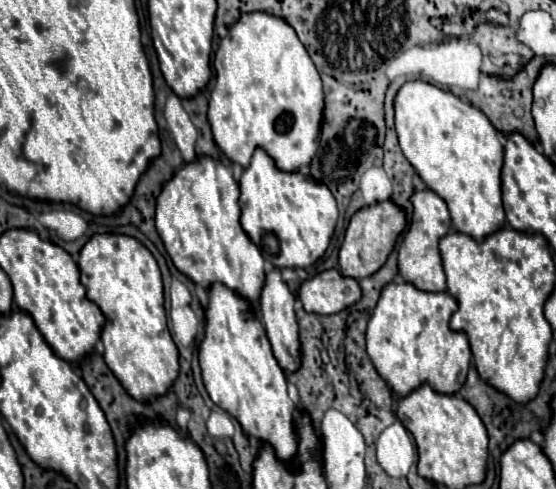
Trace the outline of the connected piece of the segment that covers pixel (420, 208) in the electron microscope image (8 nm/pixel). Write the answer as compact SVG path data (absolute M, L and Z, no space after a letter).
M430 189L414 191L410 201L414 207L412 221L410 221L410 227L408 227L408 231L400 243L400 249L398 249L400 275L404 277L404 281L416 285L422 291L444 291L446 289L446 275L442 271L438 241L440 241L440 237L444 237L452 229L448 207L446 207L444 199L438 197Z

